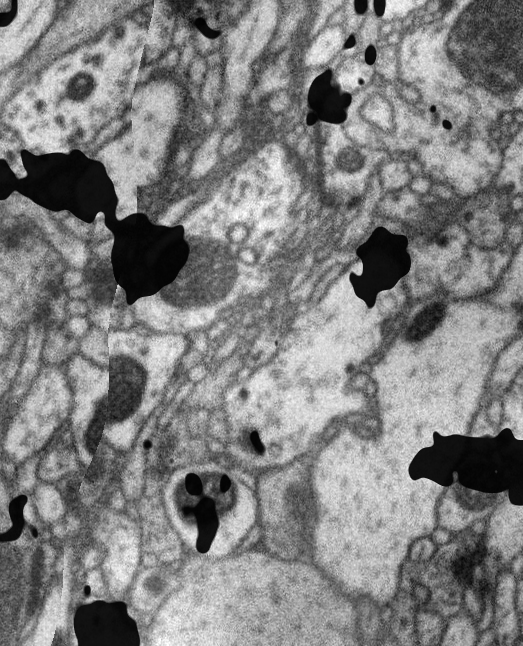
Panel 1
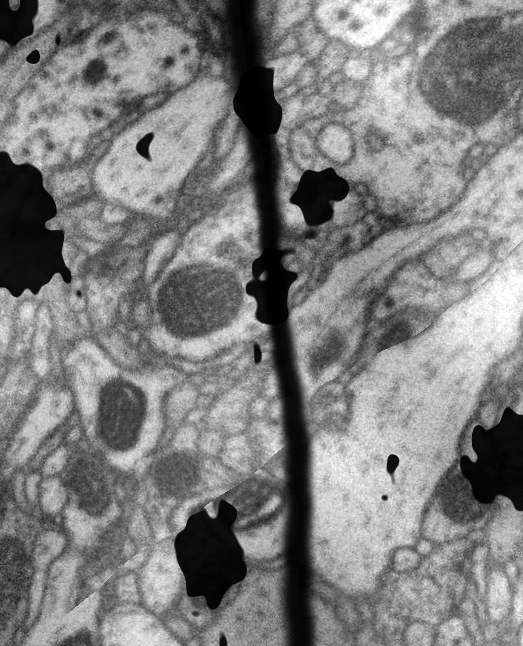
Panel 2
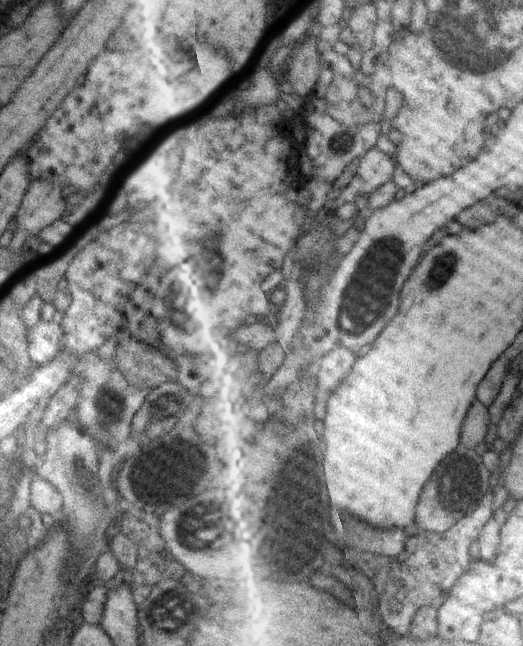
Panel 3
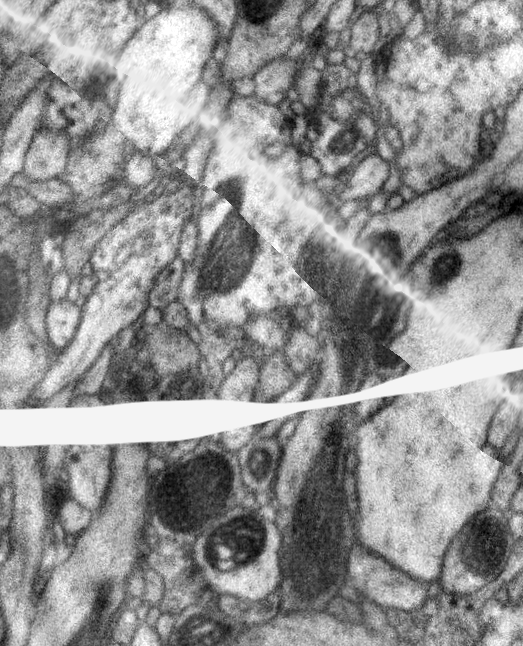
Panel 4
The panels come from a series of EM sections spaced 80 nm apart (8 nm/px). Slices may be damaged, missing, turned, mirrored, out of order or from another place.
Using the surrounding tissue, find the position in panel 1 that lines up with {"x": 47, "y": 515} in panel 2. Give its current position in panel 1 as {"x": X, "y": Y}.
{"x": 43, "y": 524}

